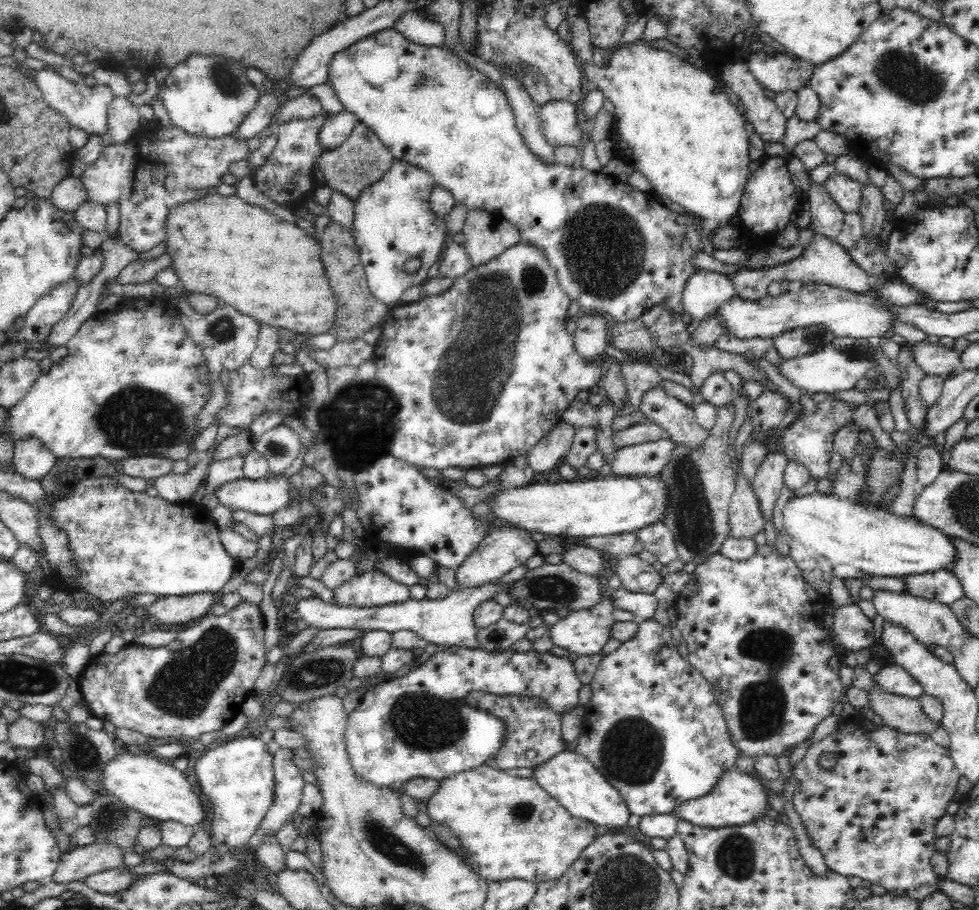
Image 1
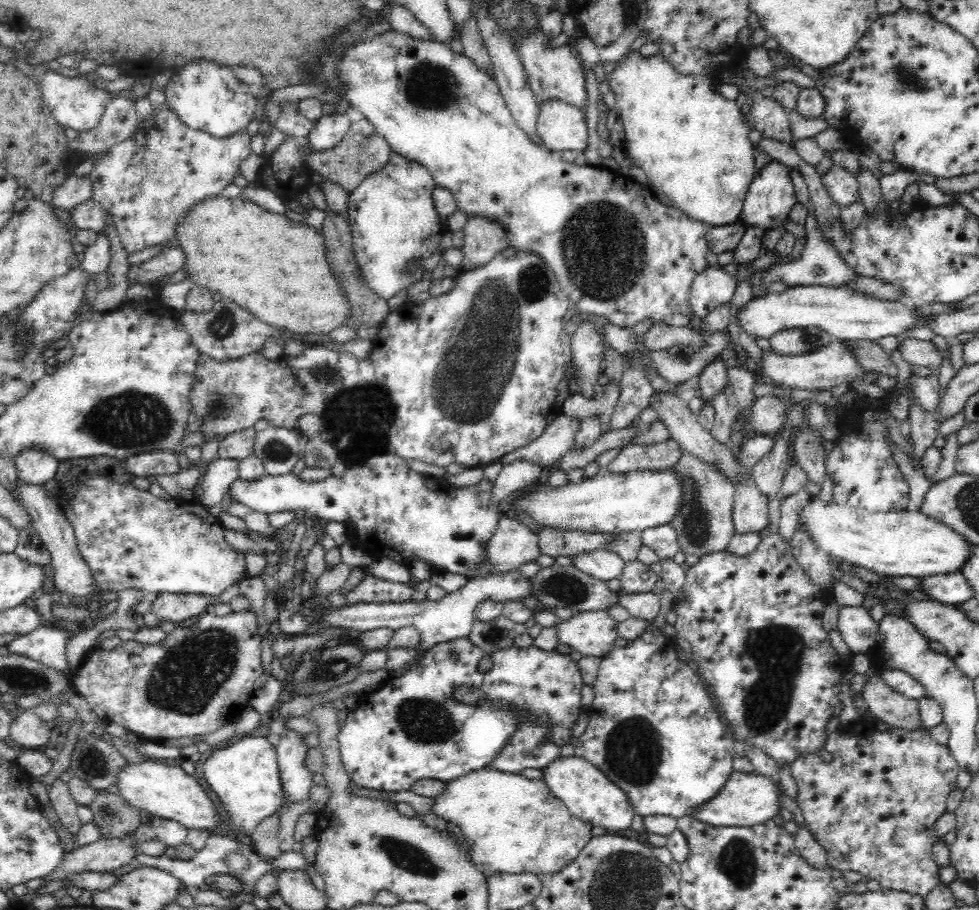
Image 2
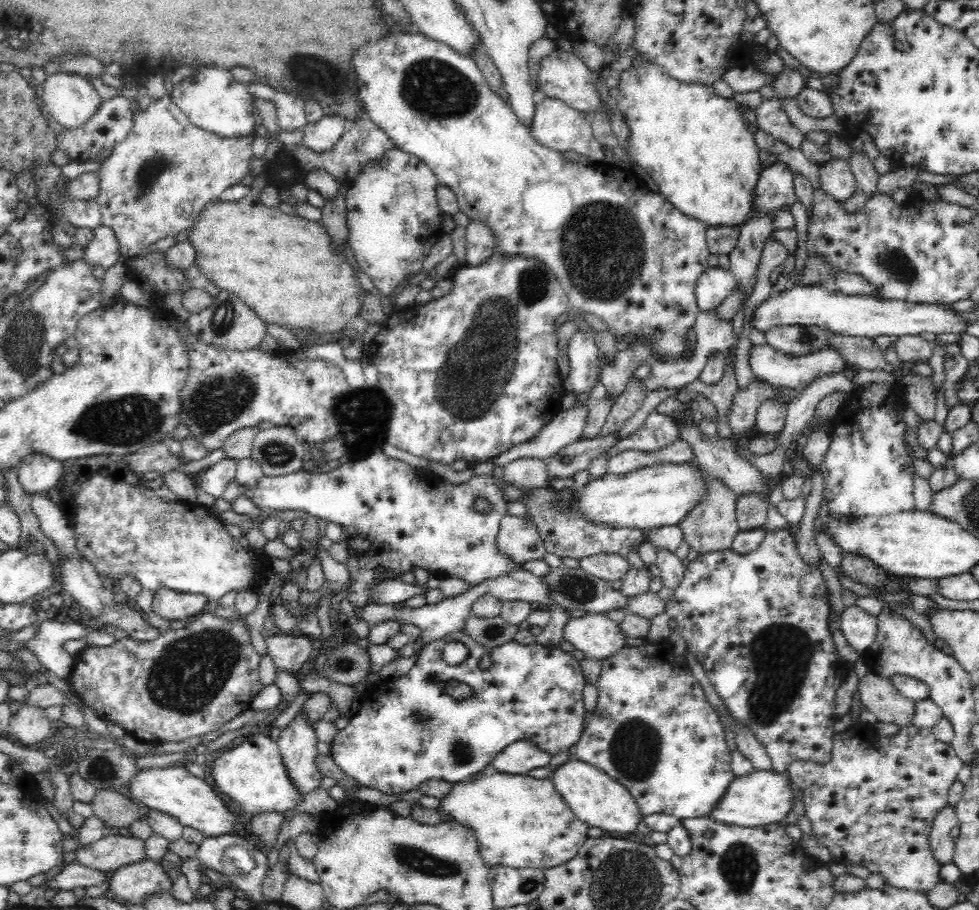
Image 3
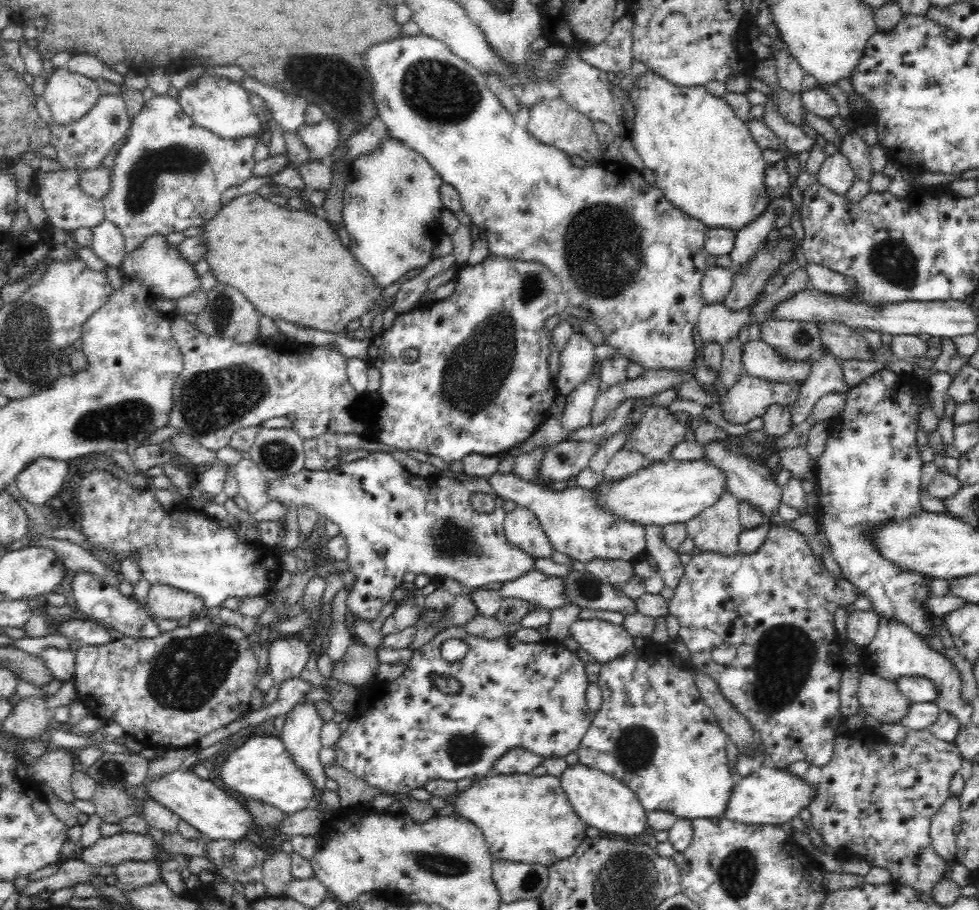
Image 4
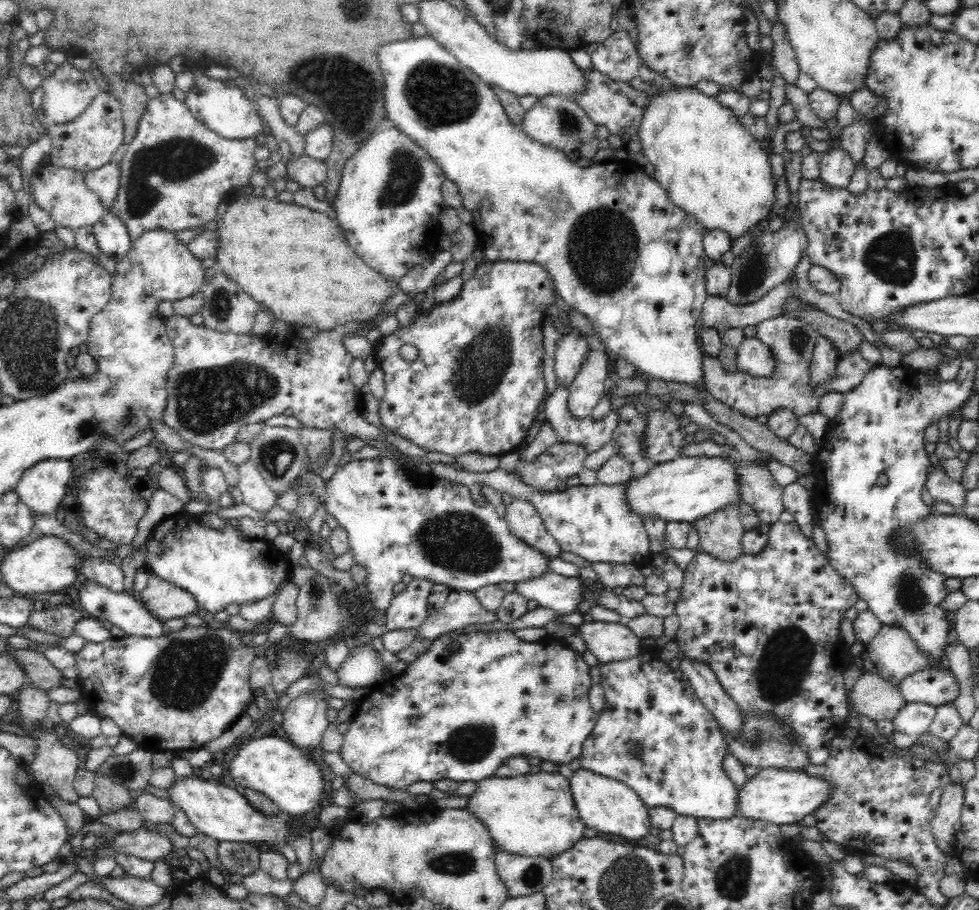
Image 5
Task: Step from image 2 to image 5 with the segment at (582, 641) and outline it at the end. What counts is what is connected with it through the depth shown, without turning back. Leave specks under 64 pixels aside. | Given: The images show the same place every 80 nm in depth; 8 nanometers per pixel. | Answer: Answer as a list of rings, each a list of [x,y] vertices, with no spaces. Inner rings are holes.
[[[592,620],[575,627],[576,635],[584,641],[586,650],[590,650],[602,665],[636,656],[646,647],[646,643],[636,637],[624,622]]]

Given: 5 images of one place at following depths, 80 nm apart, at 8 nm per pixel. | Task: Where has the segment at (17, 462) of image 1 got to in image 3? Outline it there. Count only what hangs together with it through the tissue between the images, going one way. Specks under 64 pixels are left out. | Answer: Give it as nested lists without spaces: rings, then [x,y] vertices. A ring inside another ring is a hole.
[[[32,451],[22,456],[16,471],[23,490],[47,492],[62,475],[63,461]]]

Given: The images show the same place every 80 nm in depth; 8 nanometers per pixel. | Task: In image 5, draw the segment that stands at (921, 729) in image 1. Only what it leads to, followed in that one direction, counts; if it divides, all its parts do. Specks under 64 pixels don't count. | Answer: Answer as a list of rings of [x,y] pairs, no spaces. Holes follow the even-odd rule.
[[[862,672],[862,675],[853,686],[851,701],[859,714],[866,714],[868,718],[877,720],[893,720],[899,710],[907,703],[898,686],[890,684],[881,676],[870,672]]]

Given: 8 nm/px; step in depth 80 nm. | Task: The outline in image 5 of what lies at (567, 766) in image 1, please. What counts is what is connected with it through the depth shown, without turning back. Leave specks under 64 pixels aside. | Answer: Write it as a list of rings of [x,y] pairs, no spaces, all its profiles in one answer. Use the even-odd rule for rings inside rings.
[[[580,767],[570,776],[569,788],[575,808],[587,828],[596,829],[598,833],[623,836],[633,843],[639,843],[648,834],[651,827],[649,809],[626,784]]]

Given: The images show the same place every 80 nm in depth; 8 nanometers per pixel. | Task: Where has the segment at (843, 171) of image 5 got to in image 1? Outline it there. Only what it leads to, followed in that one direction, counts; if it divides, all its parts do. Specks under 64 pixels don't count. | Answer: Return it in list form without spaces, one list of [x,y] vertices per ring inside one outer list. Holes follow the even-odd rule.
[[[835,172],[824,183],[826,192],[844,214],[858,213],[862,202],[862,185]]]

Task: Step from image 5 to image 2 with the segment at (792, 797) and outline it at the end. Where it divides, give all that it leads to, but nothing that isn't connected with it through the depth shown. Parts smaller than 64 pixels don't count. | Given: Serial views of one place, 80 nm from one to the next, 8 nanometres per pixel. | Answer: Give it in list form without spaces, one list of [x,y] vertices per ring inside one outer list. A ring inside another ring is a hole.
[[[733,771],[724,787],[710,801],[689,811],[687,816],[716,827],[748,827],[771,820],[780,808],[779,786],[771,778]]]

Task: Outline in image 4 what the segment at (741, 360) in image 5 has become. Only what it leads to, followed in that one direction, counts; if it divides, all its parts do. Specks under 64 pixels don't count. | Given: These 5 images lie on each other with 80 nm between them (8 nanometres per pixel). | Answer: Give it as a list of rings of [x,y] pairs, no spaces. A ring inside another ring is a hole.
[[[749,341],[742,349],[743,369],[749,377],[771,383],[798,383],[808,380],[814,363],[810,360],[790,361],[776,352],[766,342]]]

